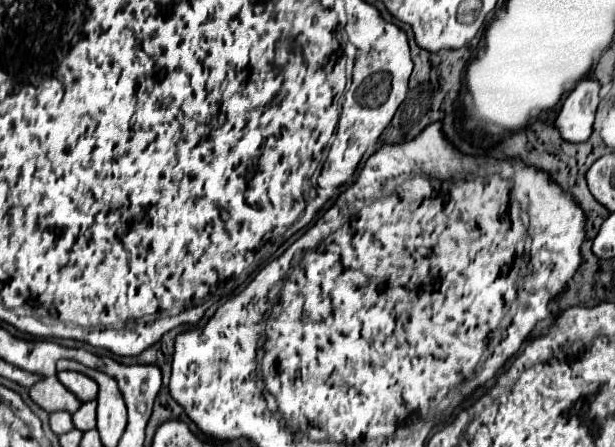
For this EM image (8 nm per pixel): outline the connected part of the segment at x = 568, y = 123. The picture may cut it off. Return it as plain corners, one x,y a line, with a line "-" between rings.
587,78
577,84
577,88
563,102
555,128
559,130
565,142
585,142
591,136
595,110
599,106
599,82
595,78

